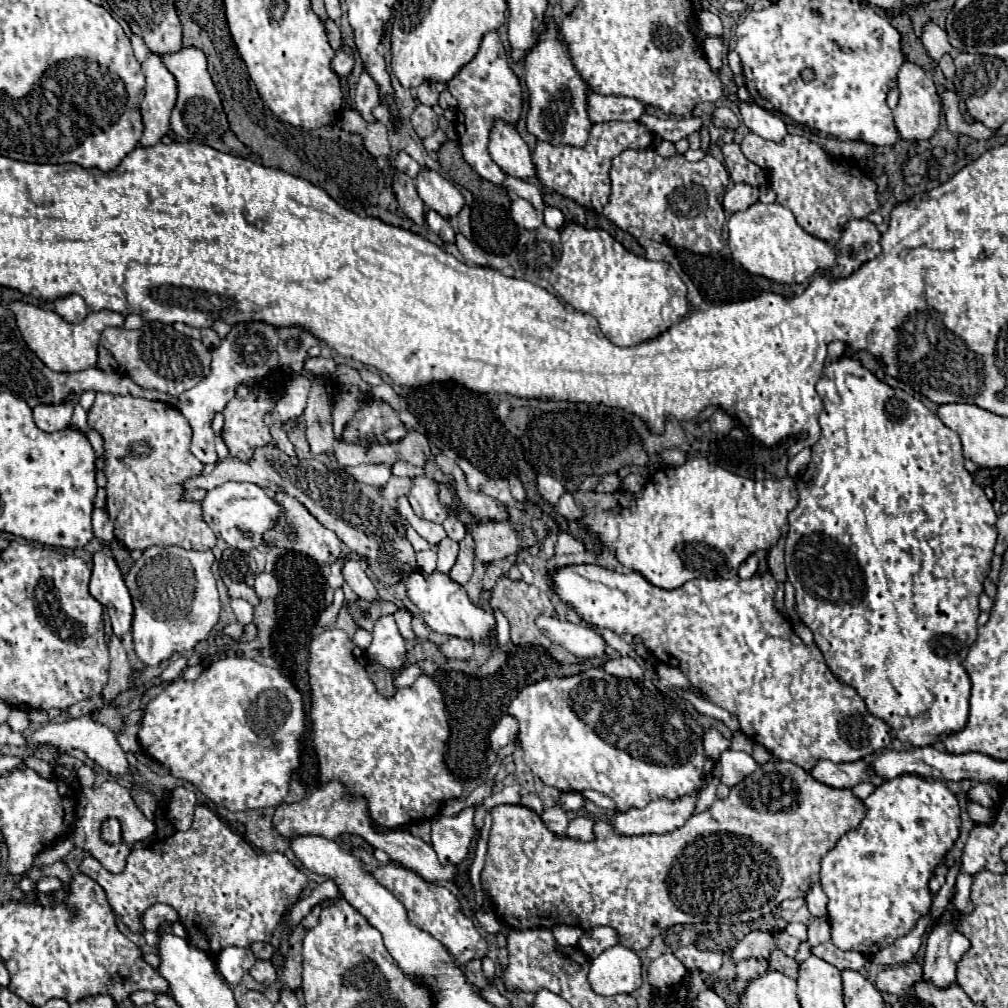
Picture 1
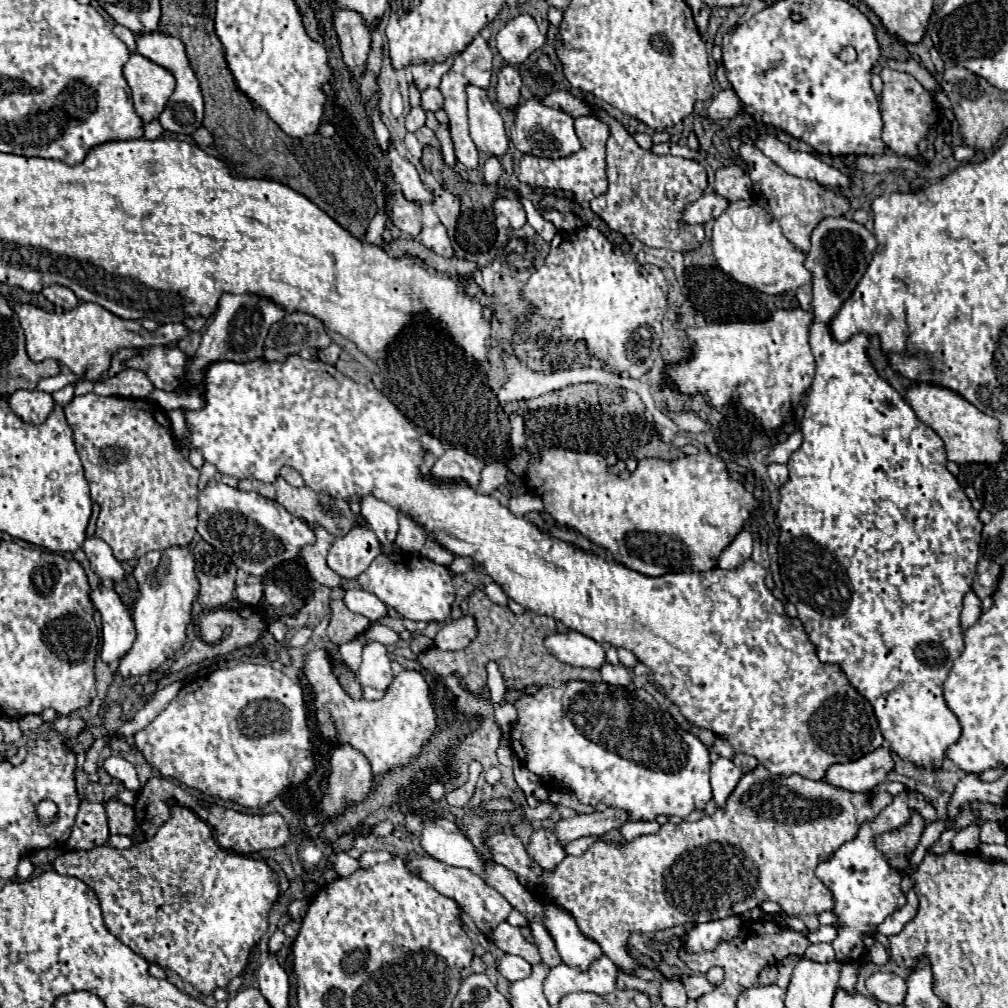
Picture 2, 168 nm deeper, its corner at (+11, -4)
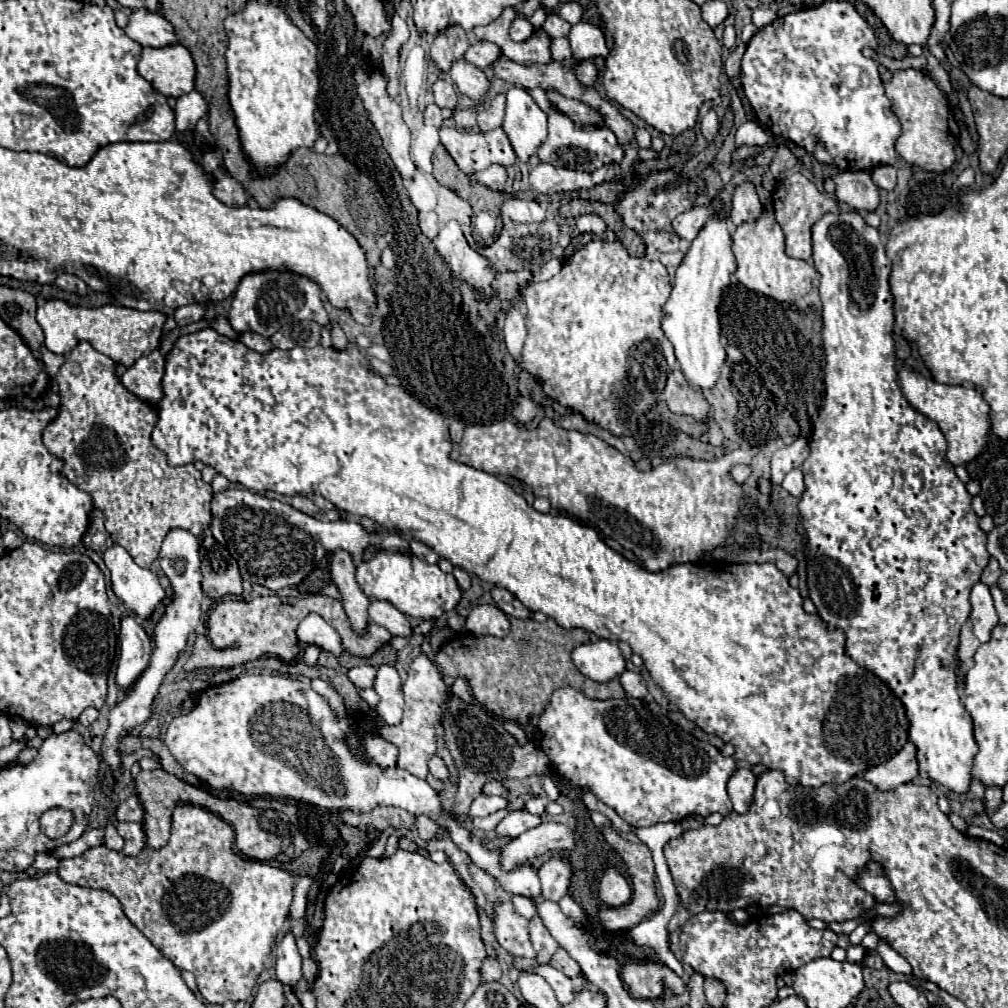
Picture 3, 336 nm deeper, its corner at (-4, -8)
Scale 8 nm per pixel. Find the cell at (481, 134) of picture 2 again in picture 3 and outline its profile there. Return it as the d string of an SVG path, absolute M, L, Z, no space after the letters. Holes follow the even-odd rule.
M465 59L455 61L455 65L451 65L449 69L449 75L451 75L451 81L457 85L457 89L461 93L467 93L477 103L481 103L481 99L489 91L489 81L485 73L481 69L475 69L475 65L471 65Z

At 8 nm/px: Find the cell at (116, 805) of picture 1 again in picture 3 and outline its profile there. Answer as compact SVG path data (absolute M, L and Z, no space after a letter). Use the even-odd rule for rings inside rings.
M118 822L117 831L124 839L123 855L137 855L145 846L145 836L141 823Z

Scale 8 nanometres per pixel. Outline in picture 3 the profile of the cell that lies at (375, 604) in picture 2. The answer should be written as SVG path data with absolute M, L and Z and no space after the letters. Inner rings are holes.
M371 601L369 607L369 619L381 627L385 627L391 635L399 635L399 637L411 637L411 623L407 621L407 617L397 611L391 603L387 601Z

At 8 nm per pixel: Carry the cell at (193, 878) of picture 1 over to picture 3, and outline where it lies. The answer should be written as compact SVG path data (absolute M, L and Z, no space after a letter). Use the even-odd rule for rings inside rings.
M187 803L175 807L171 837L165 847L143 849L137 857L125 857L105 845L97 845L79 857L61 859L57 873L65 883L113 893L121 901L129 921L161 951L161 955L197 977L197 985L207 1003L223 1005L225 1001L245 1001L257 977L273 965L271 951L287 919L295 879L279 867L237 855L233 839L233 827L227 821L203 807Z

